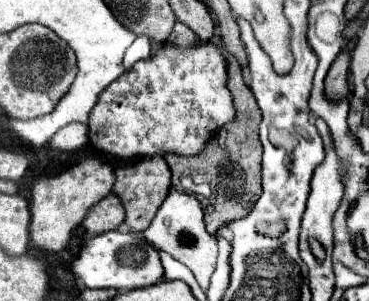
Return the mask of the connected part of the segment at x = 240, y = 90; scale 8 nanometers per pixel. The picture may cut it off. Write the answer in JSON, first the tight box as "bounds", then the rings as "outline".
{"bounds":[164,35,262,233],"outline":[[[214,35],[208,43],[214,43],[222,57],[226,59],[228,65],[228,89],[232,93],[234,99],[234,109],[236,109],[236,117],[234,121],[226,123],[220,131],[216,131],[204,145],[204,149],[198,155],[192,157],[184,157],[184,155],[164,155],[170,171],[172,171],[172,185],[178,191],[184,191],[184,187],[180,185],[180,175],[190,175],[194,181],[200,183],[208,183],[212,187],[212,195],[210,197],[198,197],[204,209],[204,223],[208,233],[216,233],[220,225],[226,225],[234,219],[242,219],[246,217],[258,195],[262,193],[260,187],[260,163],[262,163],[262,143],[258,139],[258,125],[260,125],[260,111],[254,99],[254,93],[250,91],[250,87],[246,85],[244,77],[242,77],[242,67],[238,65],[238,61],[234,59],[234,55],[230,55],[222,43],[222,39],[218,35]]]}

